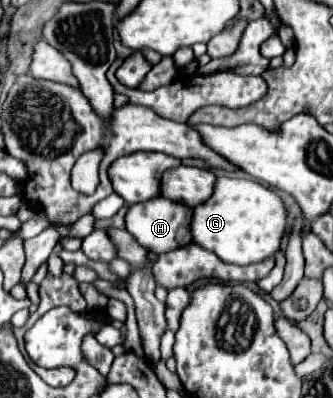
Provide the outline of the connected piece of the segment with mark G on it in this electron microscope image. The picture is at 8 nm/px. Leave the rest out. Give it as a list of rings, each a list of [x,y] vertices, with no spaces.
[[[218,177],[212,197],[206,203],[194,207],[194,219],[192,219],[194,243],[202,245],[208,251],[214,251],[226,263],[250,265],[250,263],[258,263],[268,257],[274,257],[278,253],[278,249],[282,247],[282,241],[288,233],[290,233],[290,223],[288,223],[288,211],[286,211],[284,201],[272,189],[260,185],[254,179]]]

